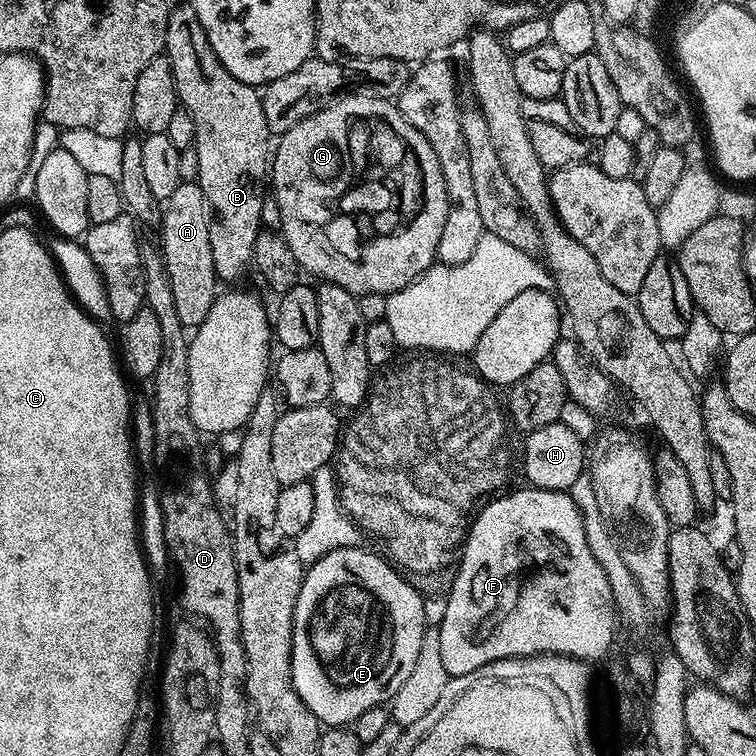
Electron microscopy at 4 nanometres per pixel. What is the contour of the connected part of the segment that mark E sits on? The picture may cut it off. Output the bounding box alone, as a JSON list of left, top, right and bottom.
[292,546,426,722]

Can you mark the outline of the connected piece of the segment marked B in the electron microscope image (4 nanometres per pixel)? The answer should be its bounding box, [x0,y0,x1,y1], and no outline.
[163,2,270,281]

